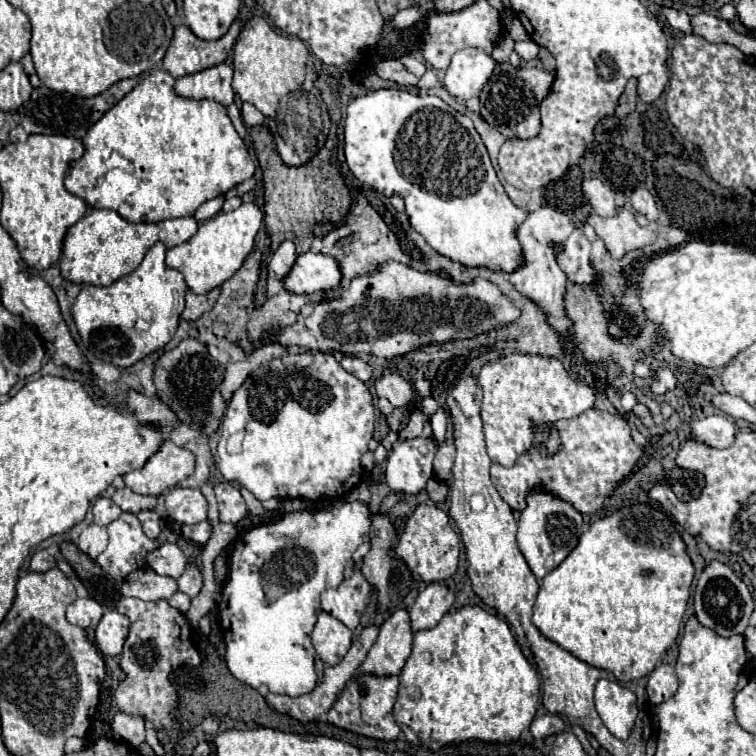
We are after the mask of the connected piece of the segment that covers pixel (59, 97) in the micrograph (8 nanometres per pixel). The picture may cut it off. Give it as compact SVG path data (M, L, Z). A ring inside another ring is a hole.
M122 81L112 85L106 93L90 97L90 99L82 99L82 97L74 97L70 93L58 93L52 91L48 87L38 87L32 91L30 101L26 101L20 109L20 125L24 127L26 133L50 133L50 135L68 135L68 137L76 137L82 139L88 131L88 127L92 127L92 121L98 121L112 105L116 105L122 99Z

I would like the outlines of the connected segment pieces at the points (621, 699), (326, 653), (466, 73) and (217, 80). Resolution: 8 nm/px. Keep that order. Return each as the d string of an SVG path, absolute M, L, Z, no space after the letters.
M600 679L596 685L594 701L598 715L608 731L618 739L628 739L634 727L634 719L638 715L636 695L616 681Z
M322 611L312 631L312 645L324 665L338 665L352 645L352 631Z
M462 49L452 57L444 75L444 87L456 99L478 97L492 77L496 61L480 49Z
M220 63L216 67L210 67L192 75L184 75L176 79L174 91L176 95L186 99L212 99L228 107L234 101L232 67L226 63Z

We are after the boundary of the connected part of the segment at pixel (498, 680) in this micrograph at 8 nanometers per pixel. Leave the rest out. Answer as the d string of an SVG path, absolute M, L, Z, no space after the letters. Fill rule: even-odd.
M464 605L454 613L446 613L434 629L414 635L412 655L406 659L400 673L400 691L392 715L410 743L428 749L440 749L446 743L460 743L466 739L508 743L520 739L522 731L530 727L540 705L538 701L540 677L522 655L508 623L478 605Z

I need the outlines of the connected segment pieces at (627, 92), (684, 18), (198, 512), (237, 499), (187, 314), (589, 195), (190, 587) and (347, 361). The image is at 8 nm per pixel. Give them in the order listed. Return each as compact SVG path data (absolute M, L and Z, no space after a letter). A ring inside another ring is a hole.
M630 79L624 87L624 93L620 95L620 103L616 107L616 117L626 117L628 113L632 113L636 109L636 101L638 101L638 95L636 95L636 79Z
M664 9L664 15L666 15L668 23L670 23L674 29L678 29L678 31L682 31L682 33L686 33L686 35L690 35L690 33L692 33L692 23L690 23L690 17L688 17L684 11Z
M174 487L166 497L166 513L178 523L200 523L206 519L206 511L208 503L200 489Z
M228 481L216 485L216 497L222 499L222 503L218 505L220 523L238 523L248 513L240 489L232 487Z
M186 291L186 307L182 311L182 317L186 321L194 321L194 319L202 317L206 311L210 311L206 295L196 295L192 291Z
M584 179L582 191L598 215L602 215L602 217L616 215L616 211L618 211L616 193L608 185L604 185L600 179Z
M188 563L186 565L186 571L182 573L182 577L176 583L178 583L178 589L180 591L184 591L190 597L196 597L198 591L200 591L200 587L202 587L202 573L200 573L198 565Z
M344 355L342 361L340 361L340 365L342 365L348 373L352 373L354 377L358 377L358 379L362 379L362 381L370 381L370 377L372 377L370 365L368 365L364 359L360 359L360 357L348 357L348 355Z

